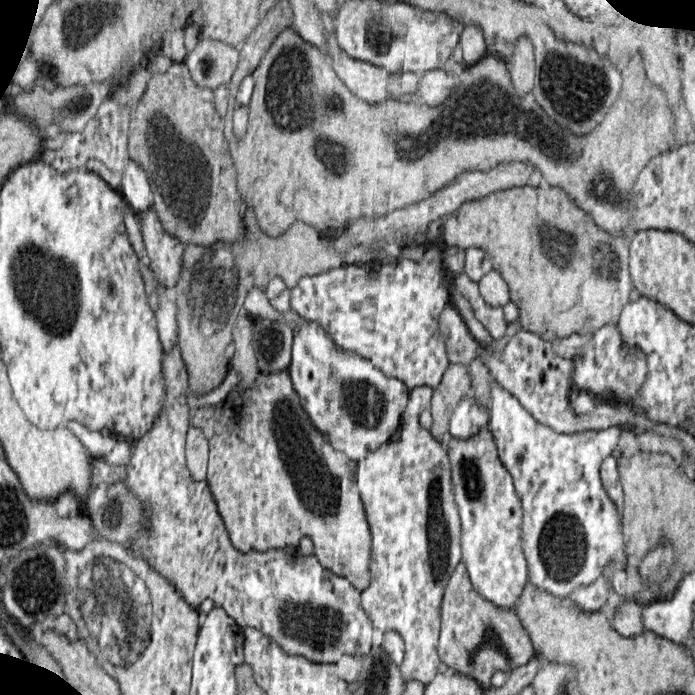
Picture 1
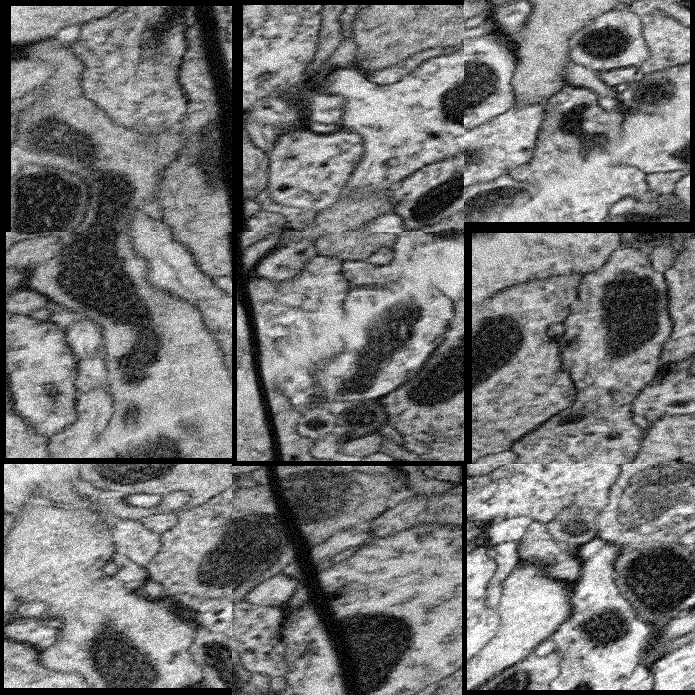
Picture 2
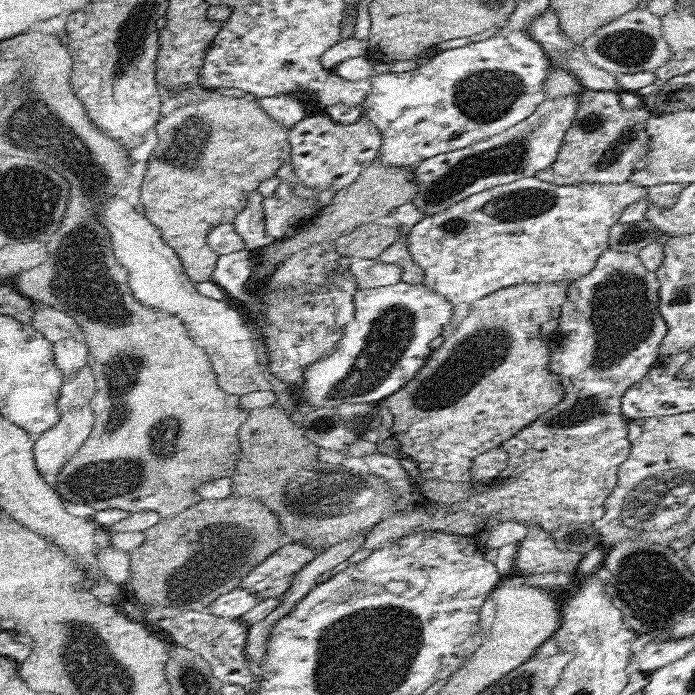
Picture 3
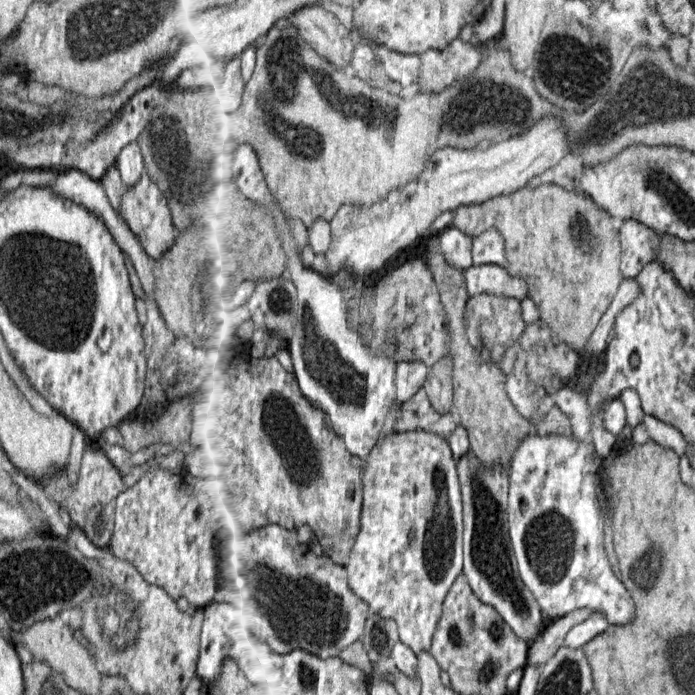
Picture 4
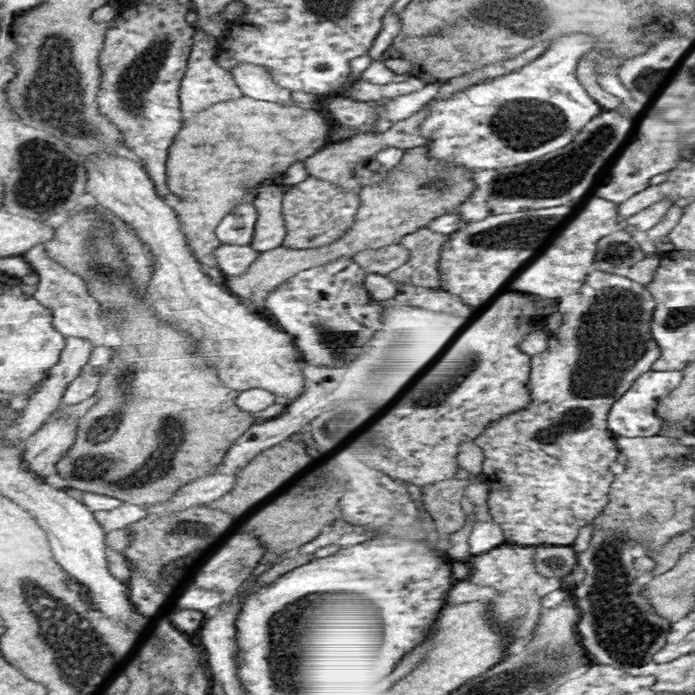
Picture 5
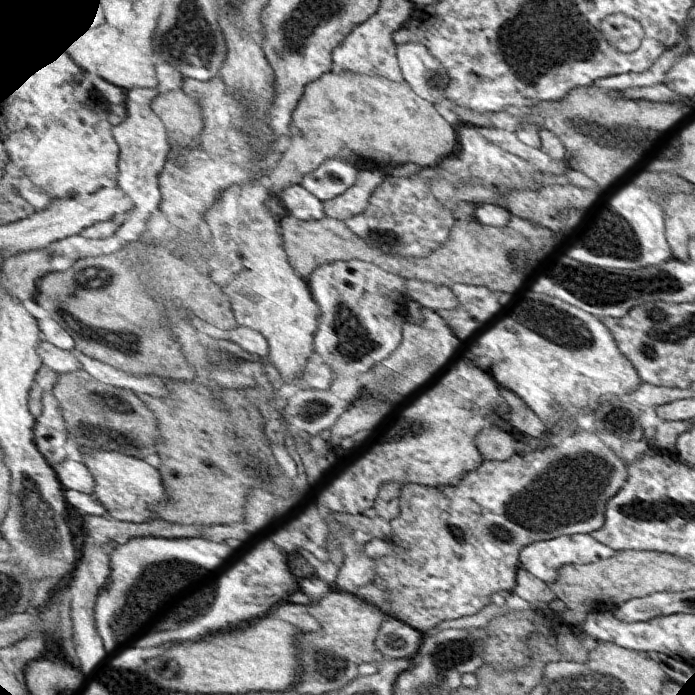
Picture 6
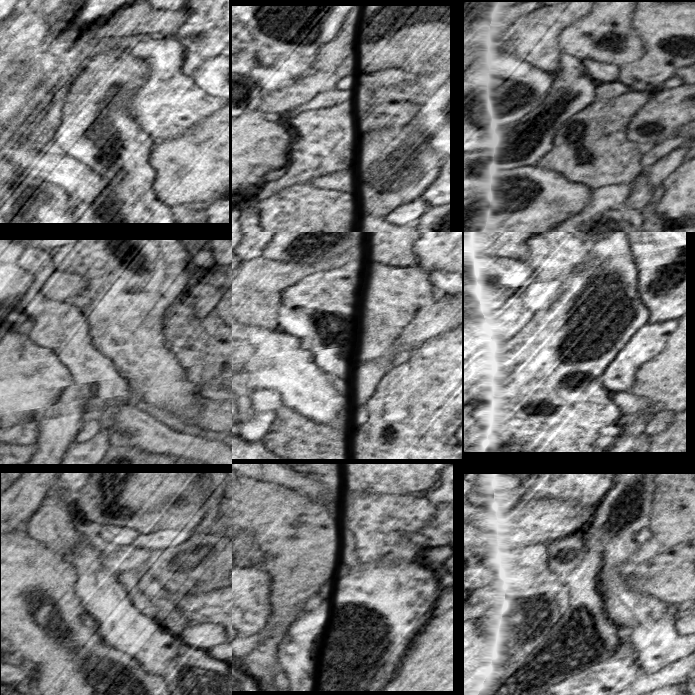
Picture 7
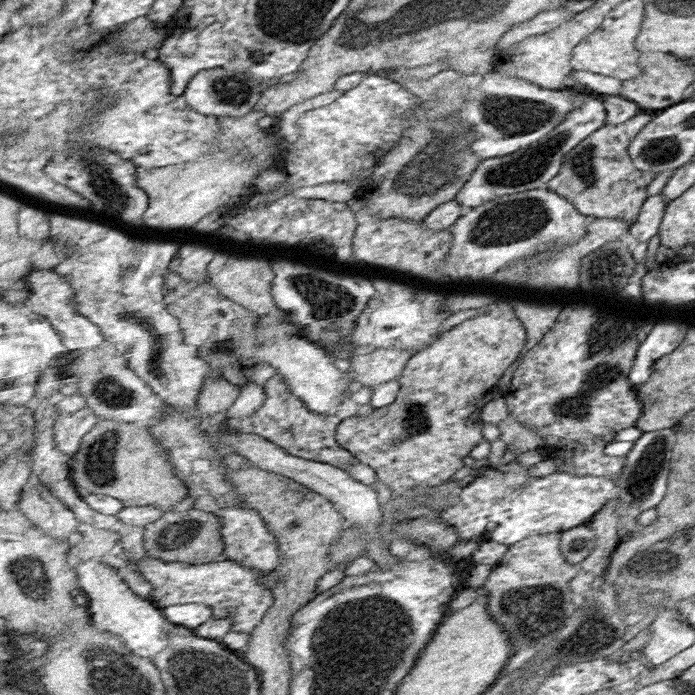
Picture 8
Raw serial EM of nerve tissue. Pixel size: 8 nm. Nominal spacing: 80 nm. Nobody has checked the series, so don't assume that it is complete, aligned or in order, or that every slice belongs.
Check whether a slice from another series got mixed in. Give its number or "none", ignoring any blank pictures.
none

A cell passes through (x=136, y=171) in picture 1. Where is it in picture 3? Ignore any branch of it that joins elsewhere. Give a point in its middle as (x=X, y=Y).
(x=239, y=603)

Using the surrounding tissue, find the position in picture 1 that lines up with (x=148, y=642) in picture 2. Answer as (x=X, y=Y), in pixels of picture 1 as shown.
(x=109, y=48)

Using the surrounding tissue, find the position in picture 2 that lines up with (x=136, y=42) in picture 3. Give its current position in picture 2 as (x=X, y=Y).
(x=160, y=46)

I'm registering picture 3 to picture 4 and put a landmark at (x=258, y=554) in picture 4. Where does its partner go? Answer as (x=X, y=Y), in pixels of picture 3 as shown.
(x=577, y=375)

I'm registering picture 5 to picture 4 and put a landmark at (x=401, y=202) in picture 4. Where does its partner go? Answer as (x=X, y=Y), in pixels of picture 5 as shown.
(x=210, y=326)

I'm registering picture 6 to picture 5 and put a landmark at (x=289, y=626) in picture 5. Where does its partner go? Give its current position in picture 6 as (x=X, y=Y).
(x=164, y=581)

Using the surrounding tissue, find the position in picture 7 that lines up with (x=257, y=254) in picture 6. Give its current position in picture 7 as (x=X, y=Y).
(x=219, y=345)

